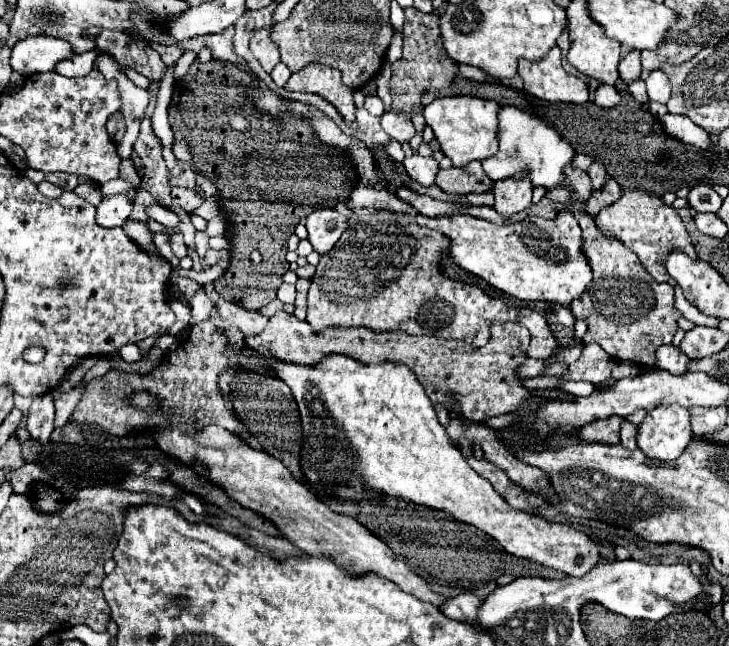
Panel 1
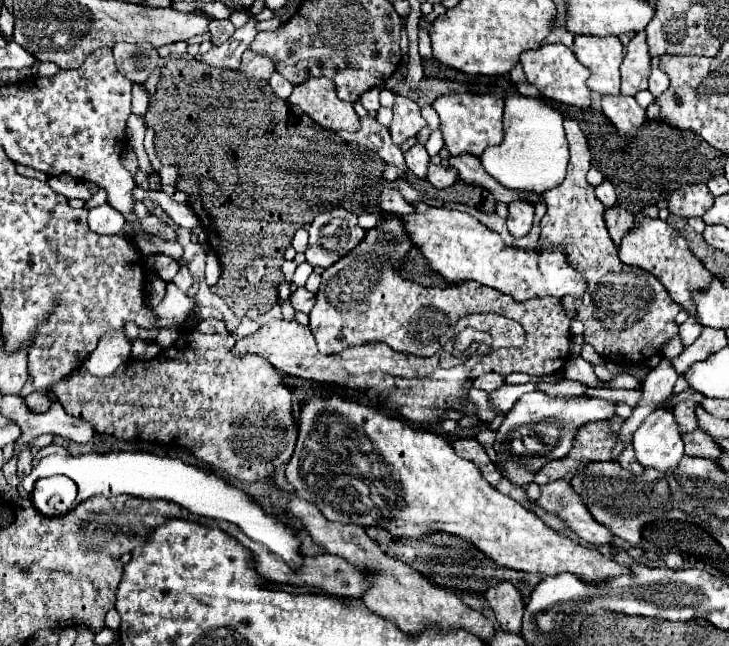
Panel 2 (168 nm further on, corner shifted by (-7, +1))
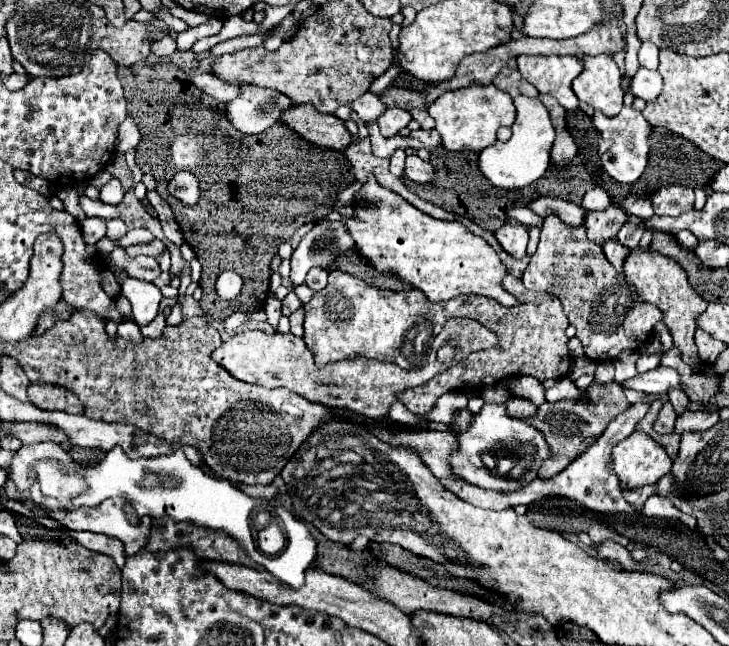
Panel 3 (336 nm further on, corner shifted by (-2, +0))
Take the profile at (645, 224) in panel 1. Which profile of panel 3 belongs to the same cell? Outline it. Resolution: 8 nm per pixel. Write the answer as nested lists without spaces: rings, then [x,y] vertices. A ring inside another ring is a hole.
[[[633,250],[629,254],[625,266],[623,266],[623,272],[625,272],[627,282],[637,288],[635,290],[637,292],[637,298],[641,302],[655,304],[663,312],[661,322],[671,332],[673,344],[679,348],[683,362],[689,364],[693,368],[693,372],[699,372],[699,370],[703,372],[707,368],[707,364],[699,362],[697,346],[693,342],[693,334],[697,330],[697,318],[705,312],[707,302],[691,288],[691,284],[687,282],[687,274],[683,274],[683,268],[675,260],[665,258],[661,254],[651,254],[649,250],[643,250],[643,252]]]

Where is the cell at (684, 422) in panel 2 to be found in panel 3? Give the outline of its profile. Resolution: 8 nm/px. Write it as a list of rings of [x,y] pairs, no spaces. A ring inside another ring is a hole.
[[[671,402],[663,404],[663,408],[661,408],[661,412],[659,412],[657,420],[653,422],[653,430],[655,430],[655,432],[659,432],[659,434],[671,434],[671,432],[673,432],[675,418],[677,418],[677,414],[675,414],[675,410],[673,410]]]

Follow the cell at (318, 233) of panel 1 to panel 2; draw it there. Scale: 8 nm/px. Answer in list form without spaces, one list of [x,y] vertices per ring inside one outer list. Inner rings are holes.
[[[338,207],[324,211],[310,223],[310,243],[306,249],[306,259],[312,267],[330,267],[338,257],[344,257],[354,249],[362,237],[364,229],[358,225],[356,215]]]

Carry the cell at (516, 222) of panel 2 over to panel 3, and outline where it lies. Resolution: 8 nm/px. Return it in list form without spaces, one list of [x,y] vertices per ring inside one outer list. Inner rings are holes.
[[[505,224],[495,232],[497,242],[501,248],[511,254],[513,258],[523,258],[525,256],[525,246],[527,246],[527,228],[521,224]]]

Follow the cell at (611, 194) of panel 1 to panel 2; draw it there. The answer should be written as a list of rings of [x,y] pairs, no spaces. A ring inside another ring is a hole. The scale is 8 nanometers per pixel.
[[[616,203],[614,207],[608,207],[604,211],[604,221],[606,221],[606,227],[608,227],[612,241],[618,245],[622,235],[634,225],[634,215]]]

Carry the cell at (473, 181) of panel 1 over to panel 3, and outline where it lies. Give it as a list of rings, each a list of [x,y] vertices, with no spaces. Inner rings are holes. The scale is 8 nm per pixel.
[[[407,156],[403,178],[409,178],[413,182],[429,182],[433,178],[433,166],[419,156]]]

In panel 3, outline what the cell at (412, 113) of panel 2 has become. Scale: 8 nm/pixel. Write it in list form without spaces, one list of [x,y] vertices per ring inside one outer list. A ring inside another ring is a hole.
[[[387,108],[385,114],[377,118],[377,124],[381,128],[383,136],[395,136],[401,128],[405,128],[411,120],[411,114],[403,108]]]

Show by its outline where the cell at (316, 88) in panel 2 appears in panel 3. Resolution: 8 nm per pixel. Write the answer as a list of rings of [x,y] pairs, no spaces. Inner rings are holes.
[[[293,106],[291,110],[283,110],[279,120],[301,138],[321,148],[345,150],[353,142],[343,120],[333,114],[319,114],[311,110],[311,106]]]

